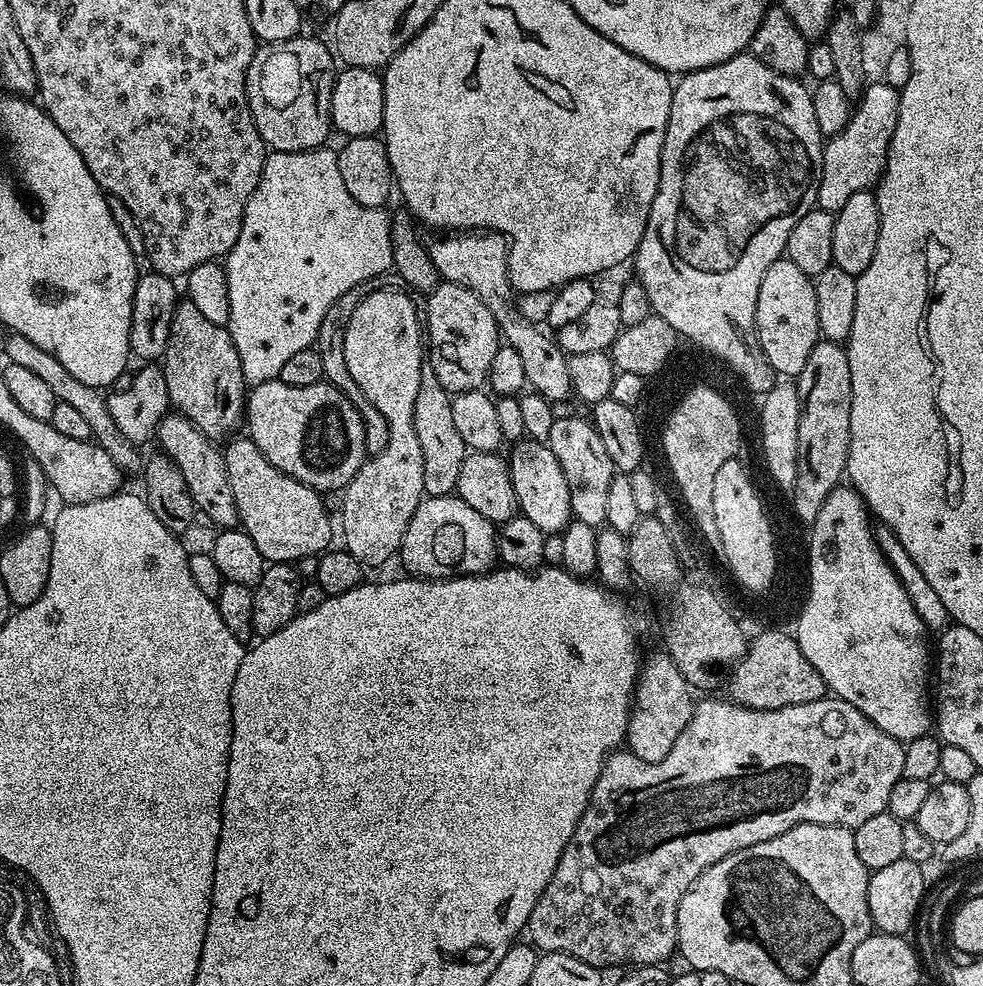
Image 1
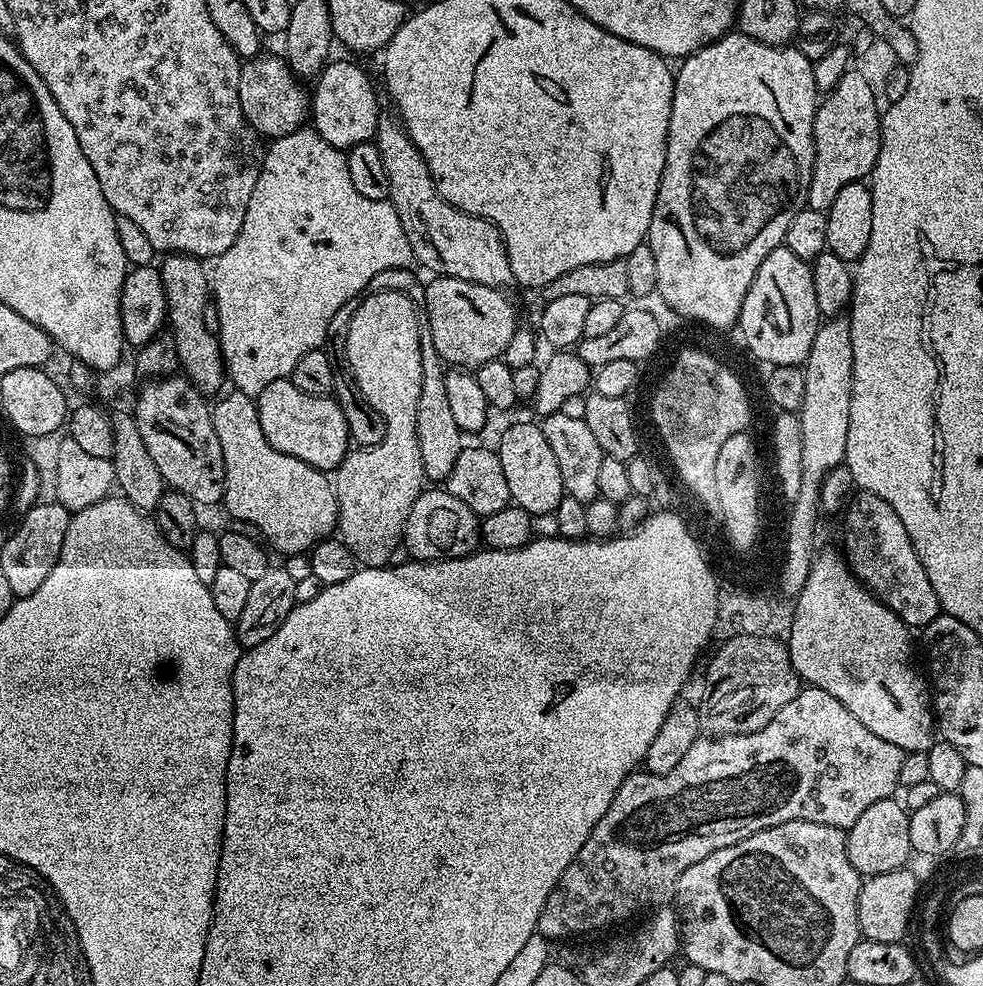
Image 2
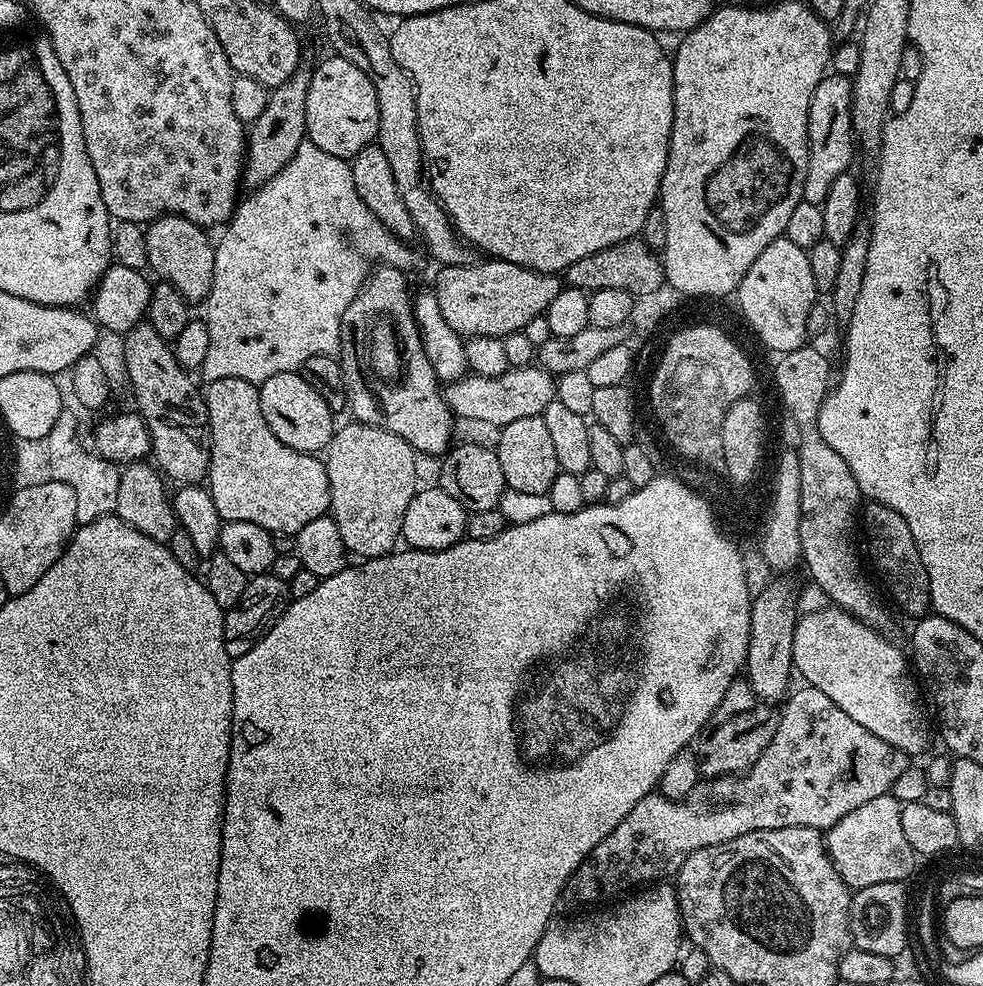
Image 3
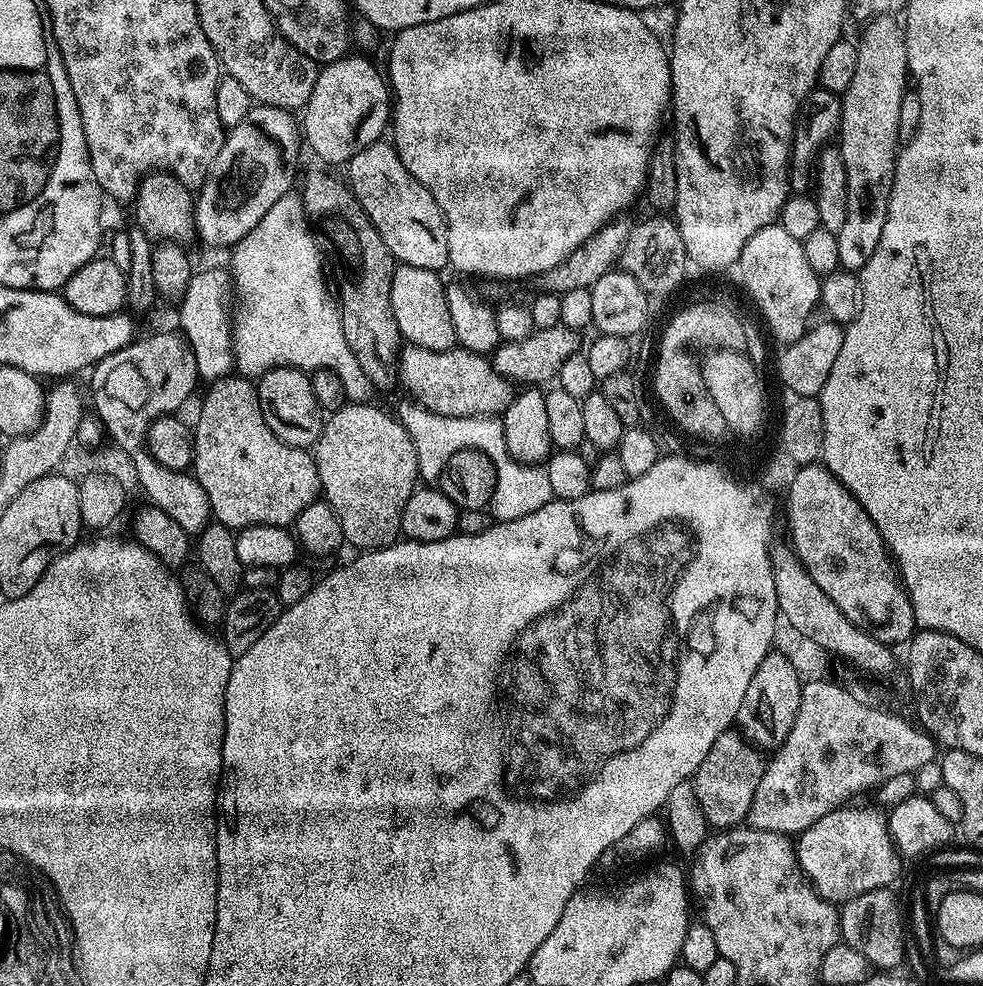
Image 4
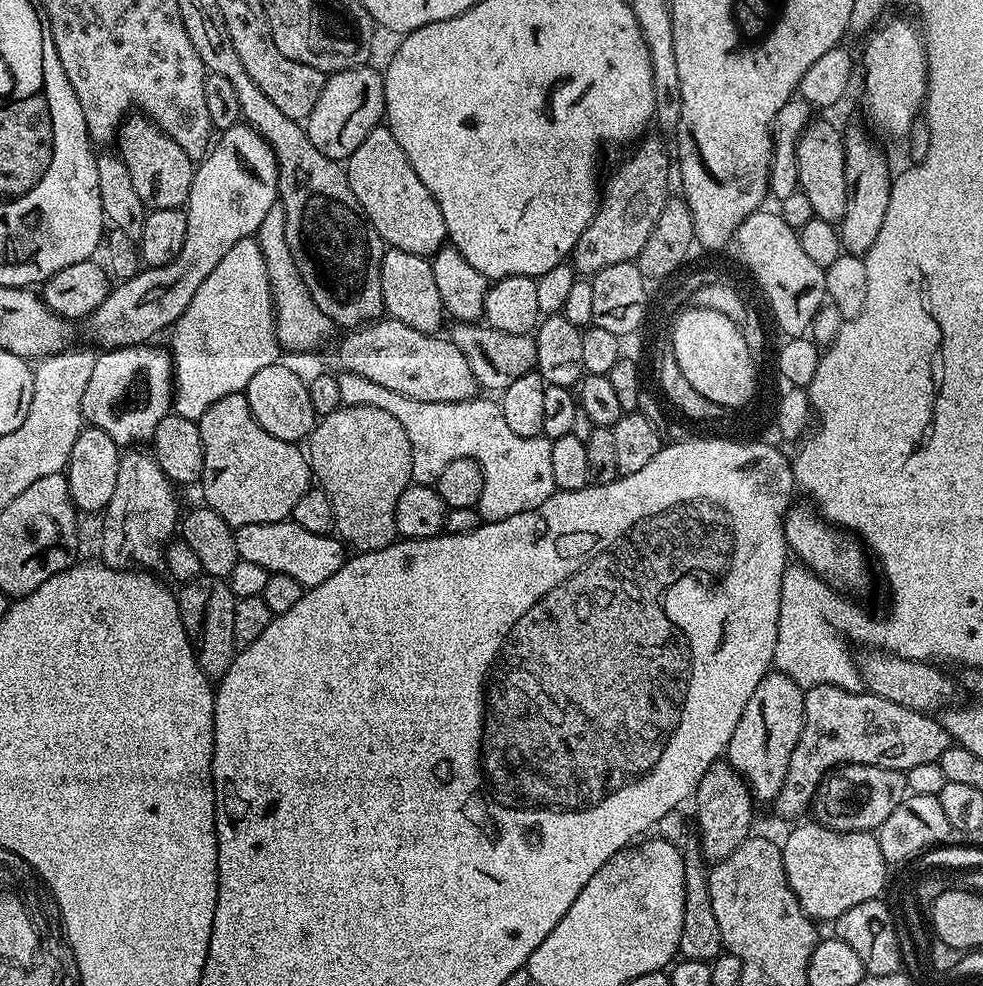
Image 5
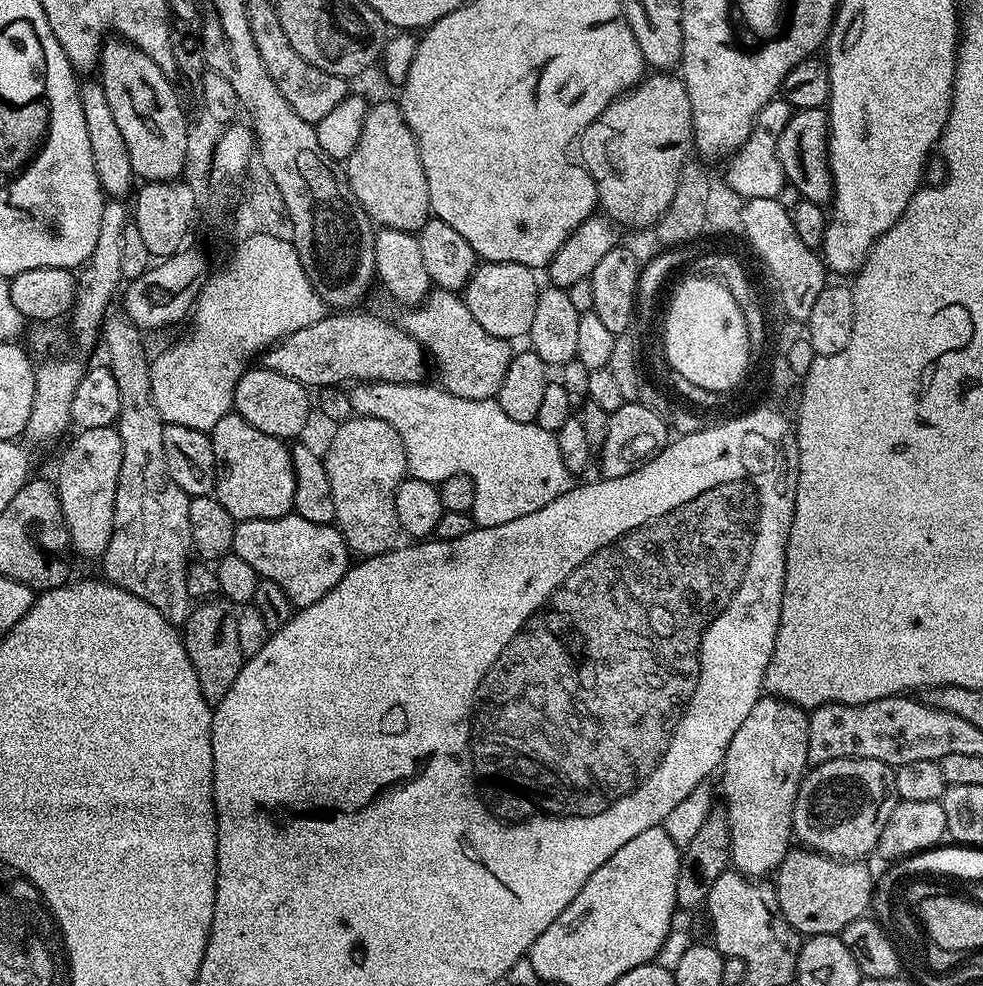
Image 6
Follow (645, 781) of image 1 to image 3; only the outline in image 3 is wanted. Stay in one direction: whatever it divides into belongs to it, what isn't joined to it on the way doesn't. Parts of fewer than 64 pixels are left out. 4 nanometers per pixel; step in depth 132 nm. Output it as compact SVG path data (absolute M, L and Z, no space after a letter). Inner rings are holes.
M800 686L783 701L779 709L778 730L770 738L770 746L750 766L747 772L734 776L717 776L701 779L700 783L690 790L685 800L671 800L659 794L642 798L590 855L580 863L580 868L568 882L567 895L592 904L603 892L611 888L632 888L651 886L657 882L667 881L680 871L682 862L694 854L694 850L709 848L727 840L738 838L754 830L767 828L789 828L790 826L810 826L827 830L833 828L850 810L870 802L873 798L887 796L891 793L898 774L910 766L910 757L902 750L882 742L878 734L870 734L866 726L854 722L846 710L834 706L822 690Z

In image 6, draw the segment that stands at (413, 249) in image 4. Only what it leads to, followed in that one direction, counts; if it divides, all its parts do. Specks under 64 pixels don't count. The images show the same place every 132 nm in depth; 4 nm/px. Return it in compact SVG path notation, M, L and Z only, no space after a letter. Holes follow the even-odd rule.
M384 100L369 107L362 134L358 134L358 146L354 146L354 154L346 161L346 171L350 190L373 225L413 234L426 226L432 210L426 170L422 170L416 139L410 126L406 126L399 103Z

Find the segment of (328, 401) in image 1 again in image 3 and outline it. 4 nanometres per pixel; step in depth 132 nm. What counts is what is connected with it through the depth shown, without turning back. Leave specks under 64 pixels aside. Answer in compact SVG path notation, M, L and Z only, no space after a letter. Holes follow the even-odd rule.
M299 371L274 374L274 378L266 378L259 389L262 418L266 418L266 426L270 426L270 430L274 430L274 434L278 434L278 438L286 442L286 446L313 454L323 453L327 449L334 431L334 413Z

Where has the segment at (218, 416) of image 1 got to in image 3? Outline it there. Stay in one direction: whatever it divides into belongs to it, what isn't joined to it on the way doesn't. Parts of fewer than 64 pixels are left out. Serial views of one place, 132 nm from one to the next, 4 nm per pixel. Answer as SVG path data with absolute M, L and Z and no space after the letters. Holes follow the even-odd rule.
M167 215L159 216L157 220L153 220L151 224L144 228L146 234L146 258L148 259L148 268L156 271L161 281L170 286L174 286L174 290L178 290L178 294L182 294L182 298L187 300L189 305L196 306L201 302L207 301L210 294L210 286L214 286L214 254L216 246L211 236L200 225L190 222L181 216Z

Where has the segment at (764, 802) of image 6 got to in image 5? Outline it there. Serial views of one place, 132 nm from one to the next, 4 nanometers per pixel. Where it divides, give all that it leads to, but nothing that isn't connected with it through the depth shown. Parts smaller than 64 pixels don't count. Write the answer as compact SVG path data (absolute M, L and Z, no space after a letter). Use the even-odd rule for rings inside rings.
M769 670L762 682L758 682L750 702L746 702L738 726L734 726L726 760L747 782L753 801L775 801L782 782L786 782L794 746L798 746L798 738L804 729L804 693L805 689L786 674Z

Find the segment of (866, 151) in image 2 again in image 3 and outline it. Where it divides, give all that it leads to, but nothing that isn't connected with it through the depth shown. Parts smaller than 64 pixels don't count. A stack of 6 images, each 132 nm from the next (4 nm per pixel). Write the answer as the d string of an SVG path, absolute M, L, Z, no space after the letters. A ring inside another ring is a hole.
M825 74L810 98L808 115L808 165L804 183L804 199L821 205L838 174L853 166L852 155L858 152L858 141L852 130L852 80L847 76Z

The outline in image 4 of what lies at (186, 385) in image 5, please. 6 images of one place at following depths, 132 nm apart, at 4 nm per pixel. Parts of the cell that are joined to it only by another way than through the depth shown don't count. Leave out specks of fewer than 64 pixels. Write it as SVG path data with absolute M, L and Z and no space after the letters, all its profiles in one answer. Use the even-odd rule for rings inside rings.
M208 268L205 272L197 271L192 277L186 294L178 302L180 308L179 331L188 340L194 350L194 362L198 366L200 380L211 382L221 380L233 371L232 330L229 309L224 309L224 295L230 292L230 276L220 268Z

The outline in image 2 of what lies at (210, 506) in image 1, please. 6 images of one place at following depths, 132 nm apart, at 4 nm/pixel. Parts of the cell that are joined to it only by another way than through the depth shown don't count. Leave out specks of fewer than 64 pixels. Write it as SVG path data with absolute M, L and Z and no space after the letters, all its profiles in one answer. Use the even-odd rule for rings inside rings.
M183 375L153 379L136 398L135 418L138 434L154 458L154 466L162 474L169 489L190 497L197 506L219 505L226 490L226 466L222 458L222 445L214 434L214 422L209 401Z

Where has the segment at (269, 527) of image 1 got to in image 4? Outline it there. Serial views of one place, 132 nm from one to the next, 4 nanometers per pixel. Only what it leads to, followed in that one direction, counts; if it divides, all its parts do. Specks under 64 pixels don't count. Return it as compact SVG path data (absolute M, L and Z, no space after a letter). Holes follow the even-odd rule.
M229 374L221 380L211 381L207 388L208 393L200 404L196 428L194 424L192 432L190 468L202 490L206 490L206 498L210 498L210 510L215 523L225 524L233 530L250 526L288 528L295 525L298 514L302 514L302 510L306 510L306 506L313 504L321 495L315 455L311 451L282 442L282 438L278 438L278 434L266 426L256 384L249 377Z

